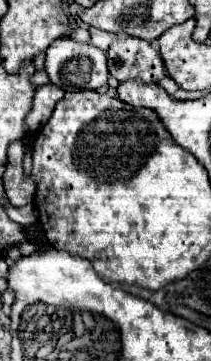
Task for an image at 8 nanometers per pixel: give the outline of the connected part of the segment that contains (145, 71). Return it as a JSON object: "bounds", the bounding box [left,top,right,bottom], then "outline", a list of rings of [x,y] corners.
{"bounds":[108,37,168,83],"outline":[[[120,37],[108,49],[108,71],[120,83],[158,83],[168,75],[160,51],[140,37]]]}

